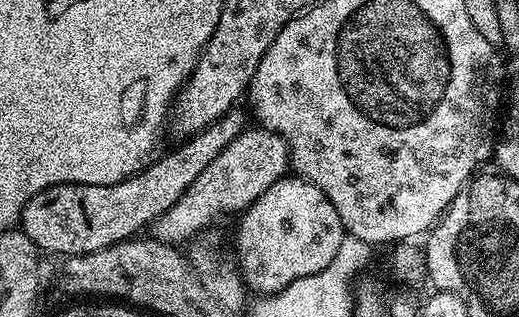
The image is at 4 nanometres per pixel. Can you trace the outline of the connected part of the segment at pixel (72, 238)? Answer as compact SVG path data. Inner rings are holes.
M239 109L225 112L223 118L205 127L200 134L192 134L180 141L183 143L172 154L165 155L160 162L152 161L138 174L132 174L117 184L57 184L37 192L37 196L25 204L21 229L40 252L47 253L48 250L51 254L62 256L93 253L127 239L134 239L140 232L146 231L143 230L146 226L148 229L167 212L221 151L234 138L241 136L243 130L248 129L248 111Z

